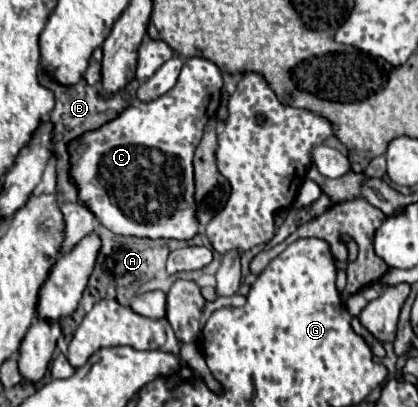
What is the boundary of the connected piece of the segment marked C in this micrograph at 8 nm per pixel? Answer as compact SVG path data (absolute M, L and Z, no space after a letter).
M189 57L183 63L179 81L175 83L173 89L169 89L163 97L157 97L153 101L135 101L131 107L127 107L123 113L119 113L119 117L115 117L113 121L107 121L105 125L101 125L99 129L93 131L85 131L79 139L69 141L67 143L67 151L69 151L69 177L71 183L77 187L79 191L79 201L83 201L83 205L87 205L87 209L91 209L91 213L95 213L95 217L113 233L117 235L133 235L133 237L149 237L149 239L191 239L197 231L197 217L195 217L195 203L193 203L193 151L199 145L199 139L203 135L203 127L209 121L209 117L213 117L219 109L219 101L221 101L221 87L223 87L223 79L221 79L221 71L215 63L203 59L203 57Z

